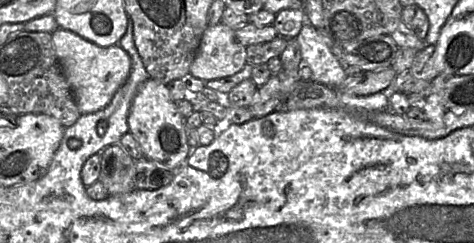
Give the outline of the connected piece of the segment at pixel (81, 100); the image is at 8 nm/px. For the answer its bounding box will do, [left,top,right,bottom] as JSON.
[51,28,131,114]

